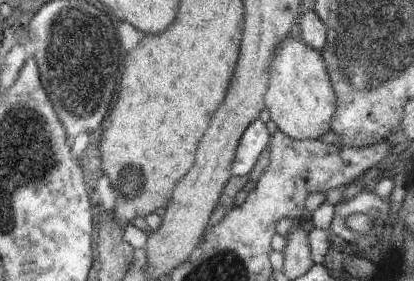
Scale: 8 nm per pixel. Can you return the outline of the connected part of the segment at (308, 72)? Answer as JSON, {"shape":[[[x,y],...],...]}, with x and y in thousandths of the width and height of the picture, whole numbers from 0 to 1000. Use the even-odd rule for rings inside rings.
{"shape":[[[693,132],[662,192],[650,249],[650,302],[640,381],[652,423],[688,480],[710,498],[771,498],[800,459],[800,420],[814,356],[797,292],[787,231],[773,185],[732,146]]]}

